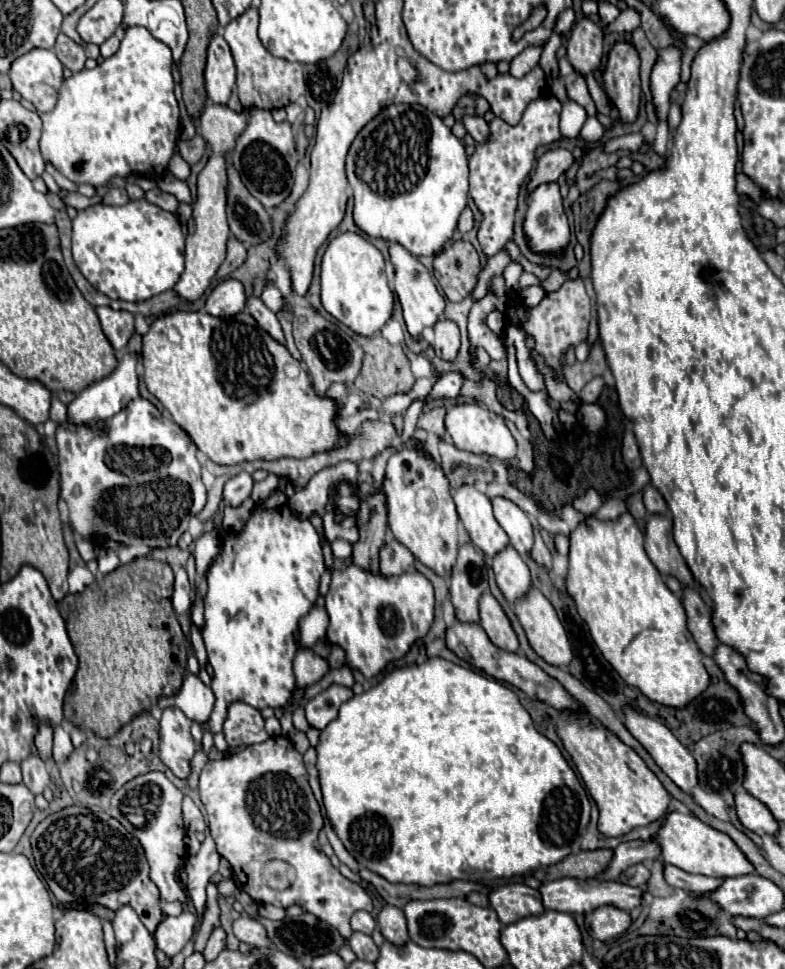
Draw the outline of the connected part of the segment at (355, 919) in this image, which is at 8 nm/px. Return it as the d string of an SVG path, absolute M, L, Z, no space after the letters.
M356 911L356 913L352 915L352 929L354 929L354 931L372 935L374 927L376 927L376 921L374 921L374 917L372 917L368 911Z

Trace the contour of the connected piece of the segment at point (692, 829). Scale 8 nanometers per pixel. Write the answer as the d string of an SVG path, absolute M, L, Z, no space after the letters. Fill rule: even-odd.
M680 811L668 813L664 825L658 829L654 837L662 849L662 861L682 871L710 875L710 877L740 877L754 871L752 863L744 857L744 853L726 833L712 829L710 825L702 823L698 817L690 813L680 813Z

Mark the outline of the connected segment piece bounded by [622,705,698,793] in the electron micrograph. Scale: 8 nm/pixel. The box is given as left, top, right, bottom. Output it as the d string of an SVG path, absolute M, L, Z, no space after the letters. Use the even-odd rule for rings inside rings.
M624 705L624 725L626 729L642 743L642 747L650 753L650 757L656 761L656 765L686 793L690 793L690 789L698 783L696 779L696 761L690 755L690 751L674 737L674 733L662 723L662 721L654 721L648 715L636 713L636 709L632 705Z

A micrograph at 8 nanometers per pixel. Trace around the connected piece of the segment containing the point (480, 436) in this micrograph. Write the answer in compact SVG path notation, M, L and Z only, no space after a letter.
M458 403L446 407L446 431L450 433L454 445L472 453L486 453L496 459L510 459L516 455L516 441L510 435L504 419L480 405Z

